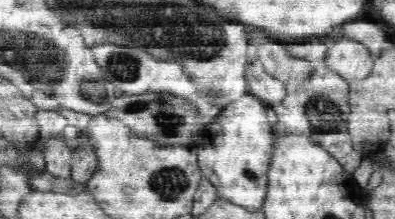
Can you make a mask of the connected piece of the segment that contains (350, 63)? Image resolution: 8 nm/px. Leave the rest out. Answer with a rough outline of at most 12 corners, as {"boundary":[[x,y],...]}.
{"boundary":[[352,38],[330,47],[324,61],[349,81],[368,76],[376,57]]}

